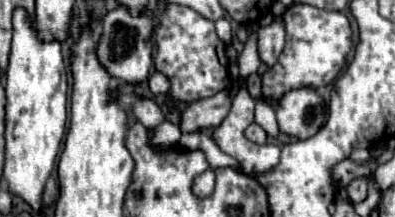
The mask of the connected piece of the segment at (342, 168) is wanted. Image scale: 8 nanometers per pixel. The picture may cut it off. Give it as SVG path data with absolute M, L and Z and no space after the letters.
M343 159L343 161L335 163L335 167L331 167L331 179L333 179L337 185L343 185L343 187L345 187L353 177L359 177L359 175L369 177L371 173L369 173L369 169L367 169L365 165L359 165L359 163L351 161L351 159Z

